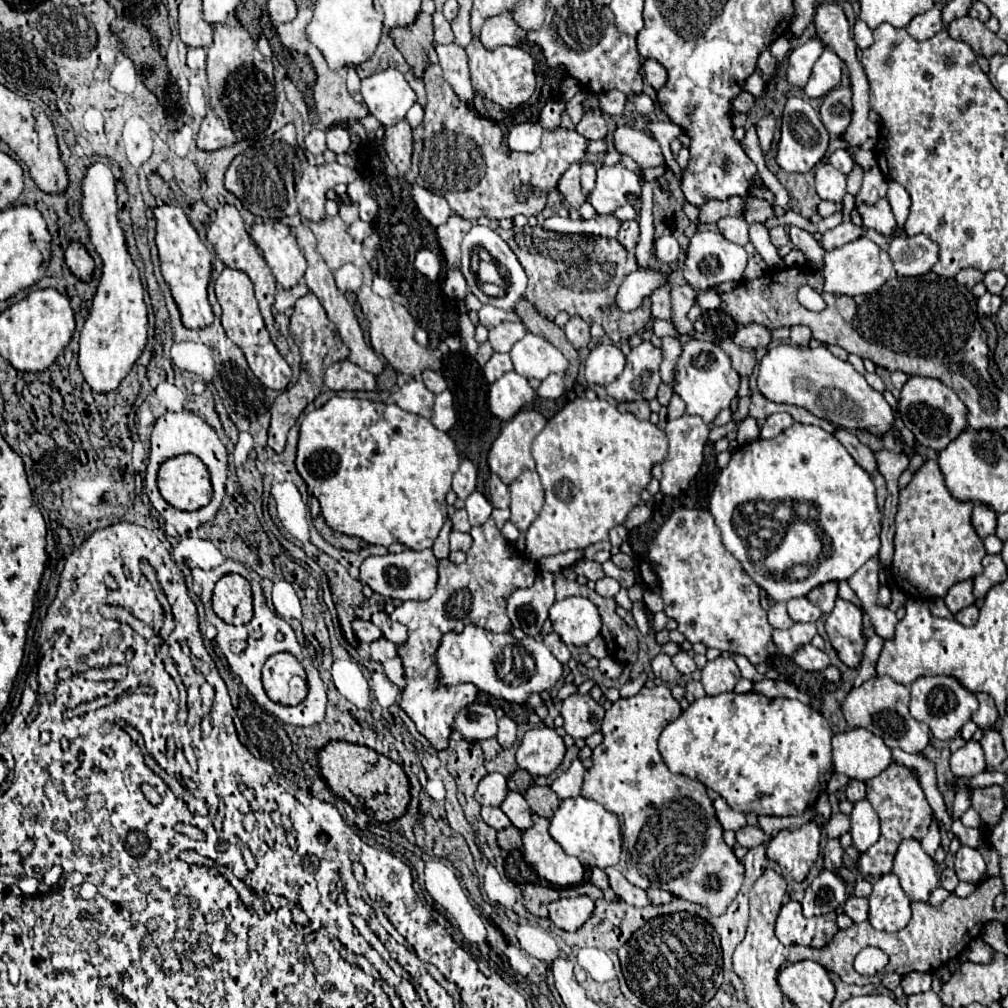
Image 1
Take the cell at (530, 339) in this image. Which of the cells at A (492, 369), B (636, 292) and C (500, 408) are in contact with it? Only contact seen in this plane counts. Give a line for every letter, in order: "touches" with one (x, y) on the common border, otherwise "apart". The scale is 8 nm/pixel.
A: touches (511, 360)
B: apart
C: touches (521, 374)

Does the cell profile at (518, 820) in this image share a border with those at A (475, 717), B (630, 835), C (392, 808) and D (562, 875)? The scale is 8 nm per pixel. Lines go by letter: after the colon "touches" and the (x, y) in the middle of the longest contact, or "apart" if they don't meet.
A: apart
B: apart
C: apart
D: touches (531, 825)

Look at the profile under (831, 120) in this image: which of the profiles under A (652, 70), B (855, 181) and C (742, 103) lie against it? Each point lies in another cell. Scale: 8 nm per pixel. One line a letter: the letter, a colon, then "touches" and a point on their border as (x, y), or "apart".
A: apart
B: apart
C: apart

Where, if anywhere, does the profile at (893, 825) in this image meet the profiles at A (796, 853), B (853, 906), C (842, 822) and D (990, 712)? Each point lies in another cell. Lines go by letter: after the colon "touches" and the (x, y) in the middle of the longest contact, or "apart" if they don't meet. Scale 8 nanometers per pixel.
A: apart
B: apart
C: apart
D: apart

